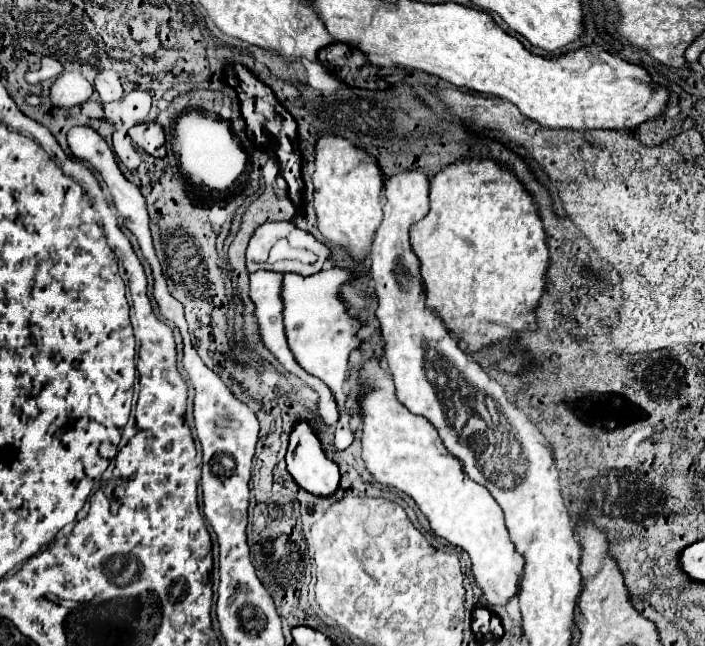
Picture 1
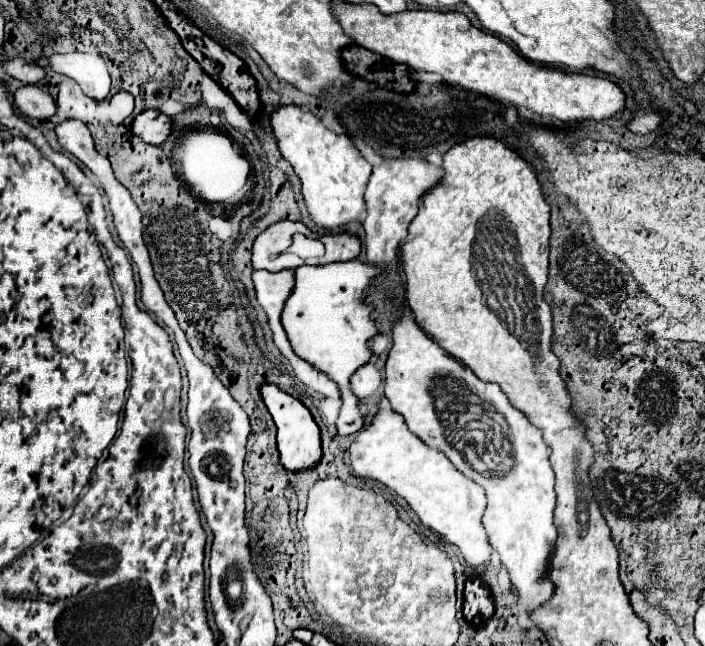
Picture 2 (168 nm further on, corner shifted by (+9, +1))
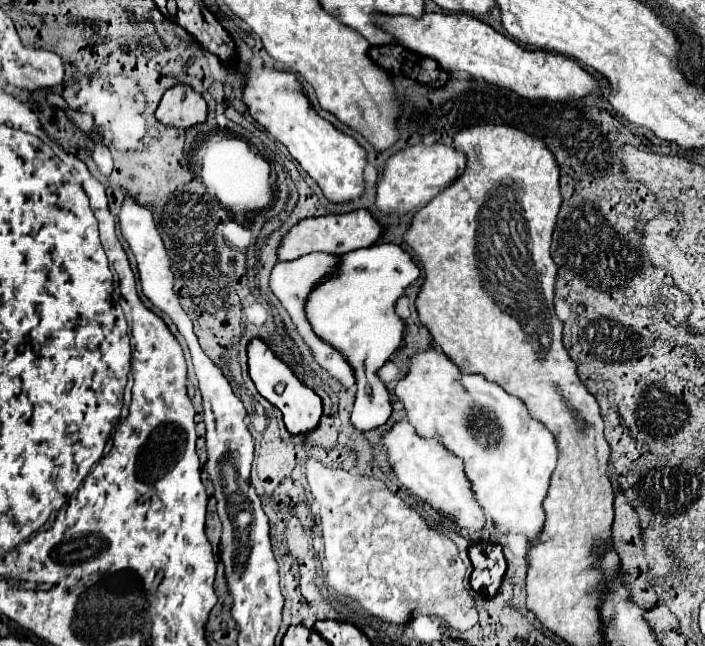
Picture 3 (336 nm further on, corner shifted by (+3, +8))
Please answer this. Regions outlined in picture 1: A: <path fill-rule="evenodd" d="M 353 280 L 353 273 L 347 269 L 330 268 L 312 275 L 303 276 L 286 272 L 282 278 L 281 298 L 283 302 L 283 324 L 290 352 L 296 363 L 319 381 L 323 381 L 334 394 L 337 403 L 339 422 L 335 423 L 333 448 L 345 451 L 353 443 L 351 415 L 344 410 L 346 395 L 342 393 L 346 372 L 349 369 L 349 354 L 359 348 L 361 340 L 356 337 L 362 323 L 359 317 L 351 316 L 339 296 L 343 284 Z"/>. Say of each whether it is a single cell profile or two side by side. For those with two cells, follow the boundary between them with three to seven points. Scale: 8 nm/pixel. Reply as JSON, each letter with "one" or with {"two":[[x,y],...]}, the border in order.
{"A":"one"}

